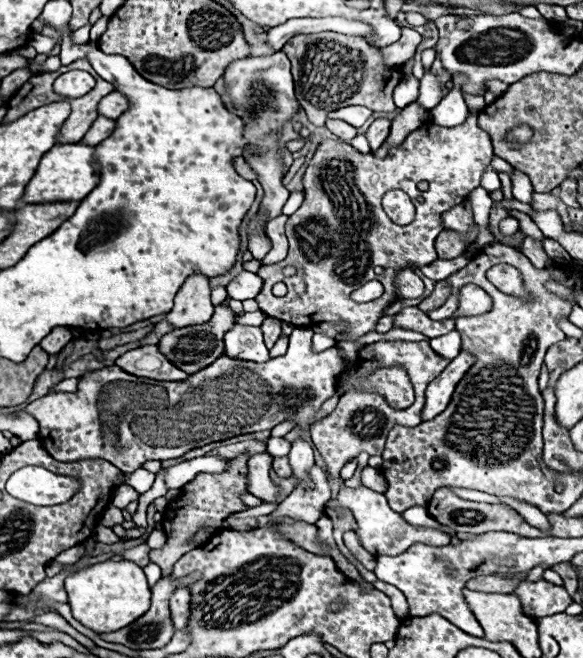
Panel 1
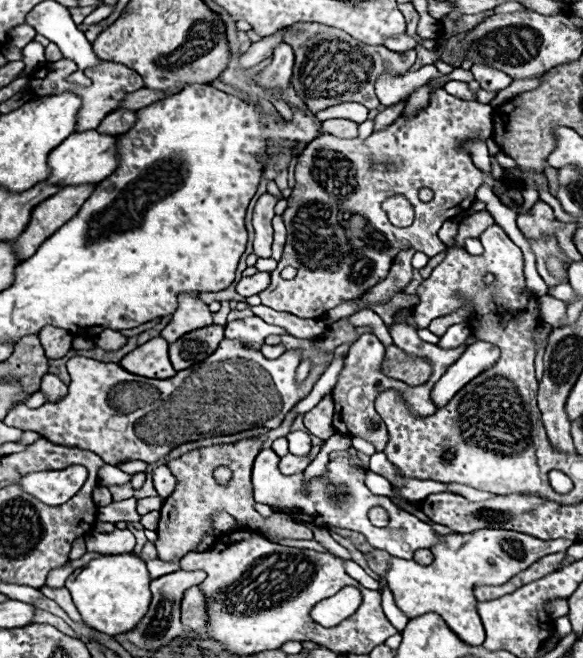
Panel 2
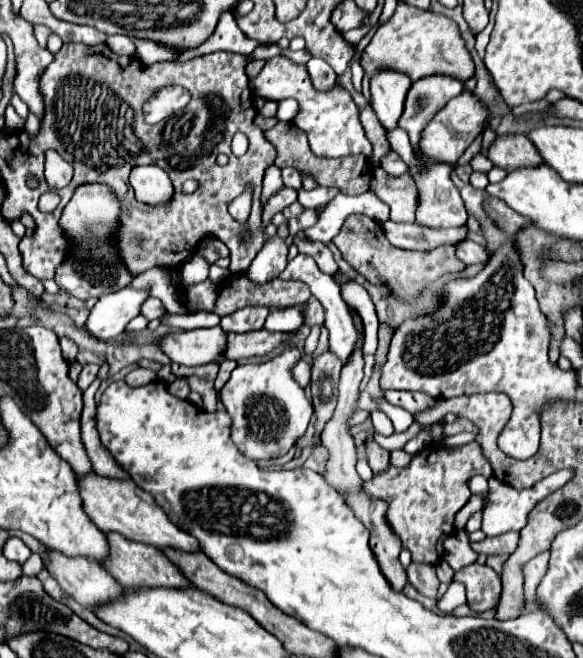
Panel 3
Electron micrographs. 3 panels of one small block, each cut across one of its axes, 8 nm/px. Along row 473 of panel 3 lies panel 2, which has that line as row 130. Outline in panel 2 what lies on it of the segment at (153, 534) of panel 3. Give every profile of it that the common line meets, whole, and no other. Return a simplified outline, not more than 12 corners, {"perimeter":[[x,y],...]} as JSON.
{"perimeter":[[74,132],[48,154],[54,186],[116,170],[116,136]]}

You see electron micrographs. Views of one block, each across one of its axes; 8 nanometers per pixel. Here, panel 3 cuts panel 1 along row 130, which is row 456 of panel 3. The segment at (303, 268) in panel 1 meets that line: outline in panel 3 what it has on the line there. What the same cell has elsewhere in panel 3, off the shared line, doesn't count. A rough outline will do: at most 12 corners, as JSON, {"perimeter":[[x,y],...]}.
{"perimeter":[[478,442],[428,444],[362,482],[412,562],[436,564],[470,476]]}

